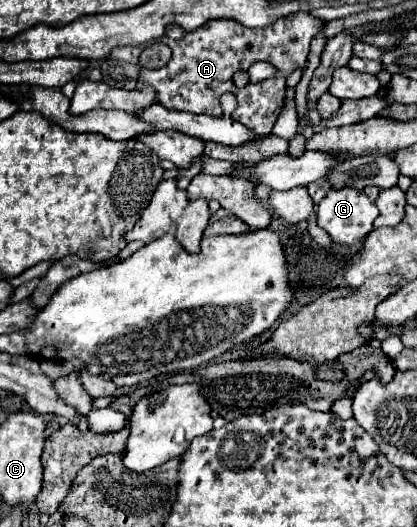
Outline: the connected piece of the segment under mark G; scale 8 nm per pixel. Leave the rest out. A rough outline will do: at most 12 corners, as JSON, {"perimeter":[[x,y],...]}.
{"perimeter":[[330,189],[318,225],[342,245],[360,243],[378,217],[364,191]]}

